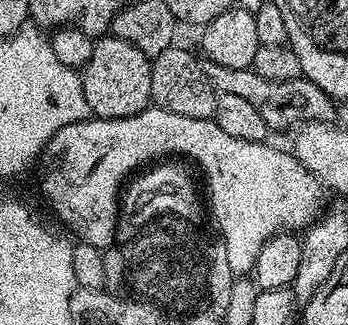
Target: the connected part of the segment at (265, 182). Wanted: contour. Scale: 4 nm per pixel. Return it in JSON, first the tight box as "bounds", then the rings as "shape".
{"bounds":[39,105,323,277],"shape":[[[150,105],[135,117],[90,117],[59,129],[39,156],[41,191],[58,221],[70,227],[78,240],[104,249],[111,243],[109,219],[118,218],[119,192],[127,177],[152,164],[159,153],[179,149],[197,155],[198,161],[206,164],[213,186],[213,205],[227,243],[228,268],[234,276],[245,277],[272,235],[300,232],[323,211],[323,188],[317,178],[288,150],[269,146],[268,142],[239,141],[239,137],[223,133],[212,119],[182,117]]]}

